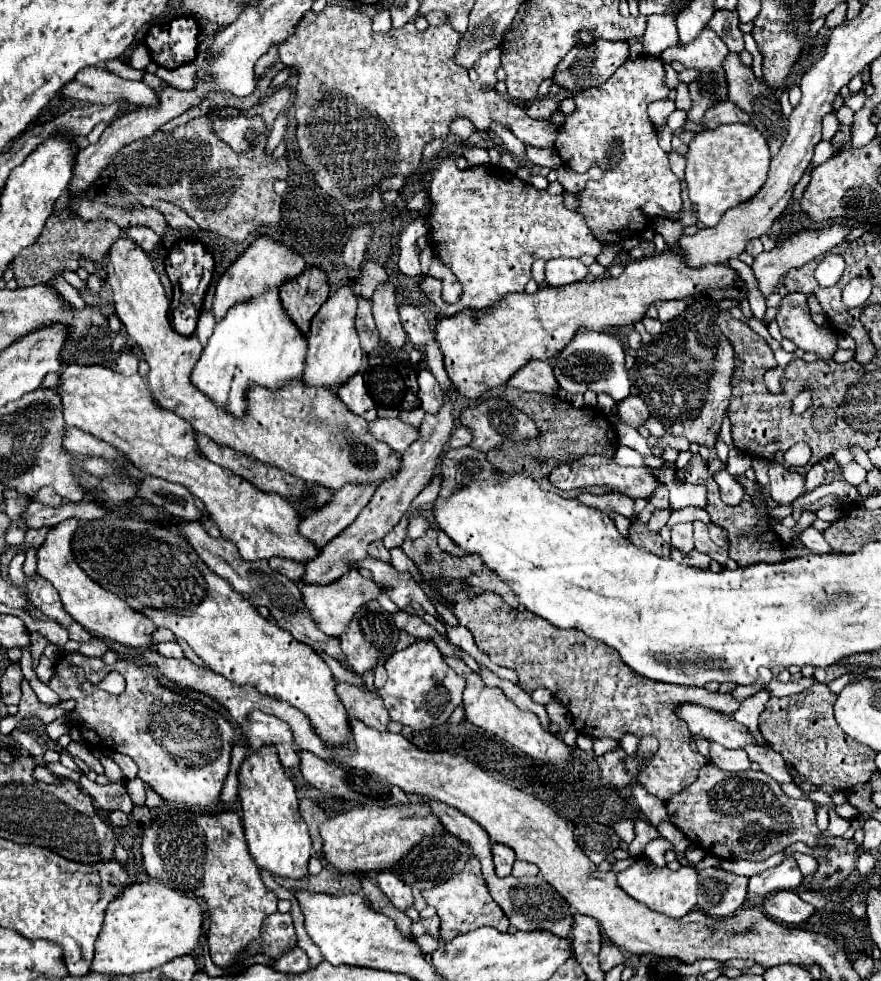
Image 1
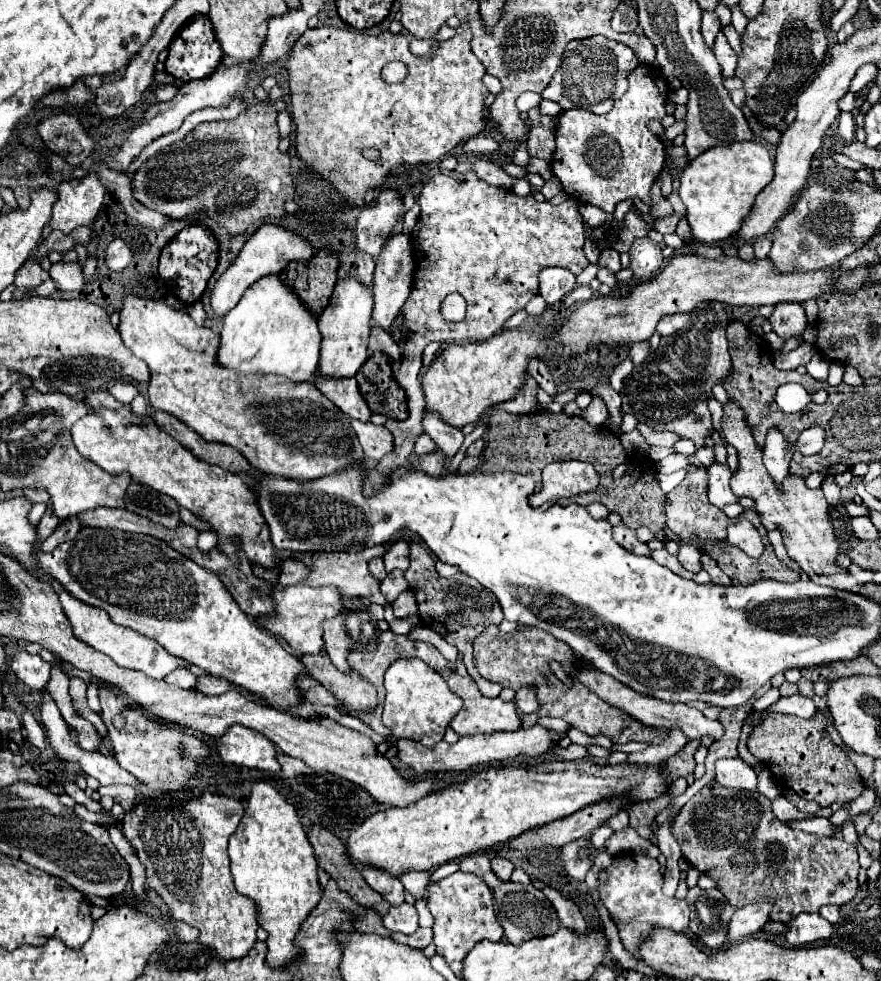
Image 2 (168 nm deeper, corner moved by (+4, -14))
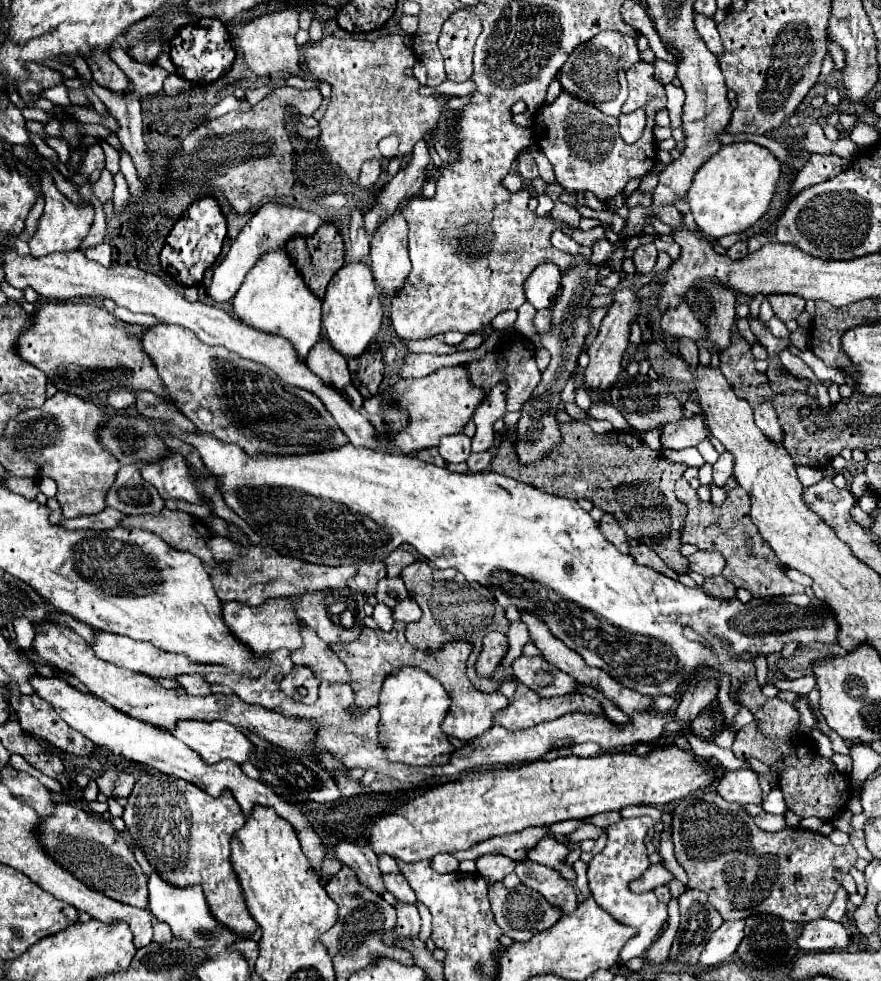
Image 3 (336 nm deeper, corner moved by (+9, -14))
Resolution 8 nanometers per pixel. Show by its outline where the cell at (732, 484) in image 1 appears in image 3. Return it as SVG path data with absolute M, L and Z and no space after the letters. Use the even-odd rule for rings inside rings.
M730 452L720 454L718 462L714 464L714 474L712 474L712 480L716 486L722 488L726 484L726 480L732 476L732 464L734 464L734 458Z

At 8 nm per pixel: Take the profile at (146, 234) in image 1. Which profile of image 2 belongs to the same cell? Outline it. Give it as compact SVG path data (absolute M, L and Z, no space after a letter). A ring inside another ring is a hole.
M115 238L107 248L105 248L105 264L109 270L113 272L121 272L125 266L129 266L133 260L133 254L129 250L129 246L121 240Z

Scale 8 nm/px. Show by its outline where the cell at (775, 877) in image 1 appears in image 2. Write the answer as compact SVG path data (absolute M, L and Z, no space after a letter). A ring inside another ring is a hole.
M755 902L753 906L745 906L735 912L727 928L727 942L735 944L753 932L759 932L765 922L769 922L769 906L771 902Z

